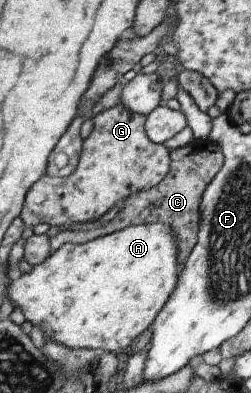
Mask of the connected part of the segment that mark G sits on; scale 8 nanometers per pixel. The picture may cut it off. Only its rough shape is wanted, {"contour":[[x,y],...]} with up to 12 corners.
{"contour":[[95,110],[75,169],[43,175],[21,221],[69,225],[155,187],[169,152],[143,114]]}

